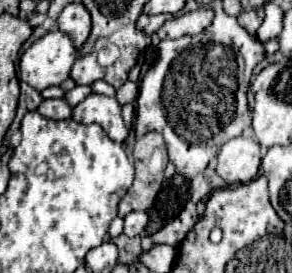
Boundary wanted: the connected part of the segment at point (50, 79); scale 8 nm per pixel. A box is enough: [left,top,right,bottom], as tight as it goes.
[19,29,77,91]

